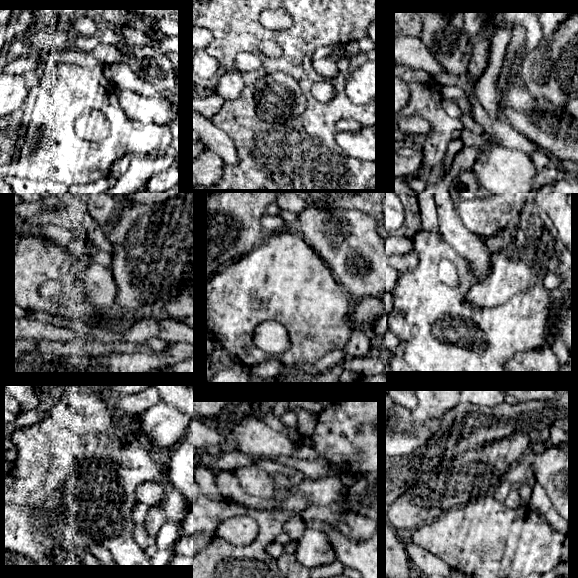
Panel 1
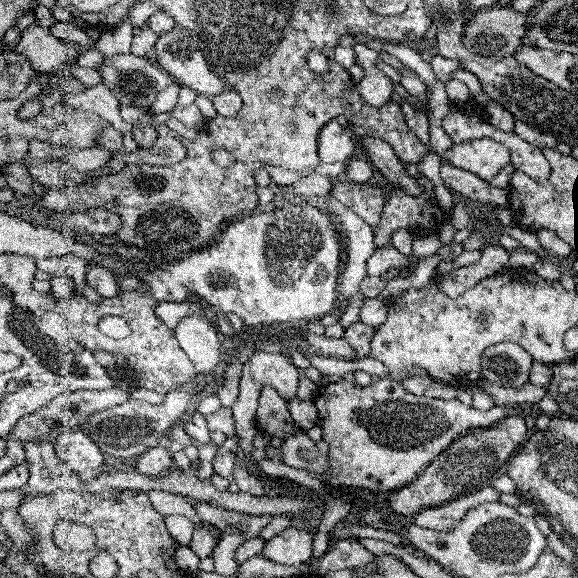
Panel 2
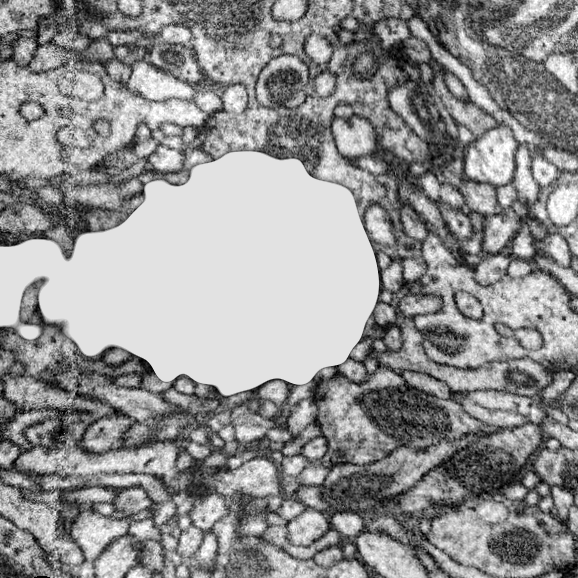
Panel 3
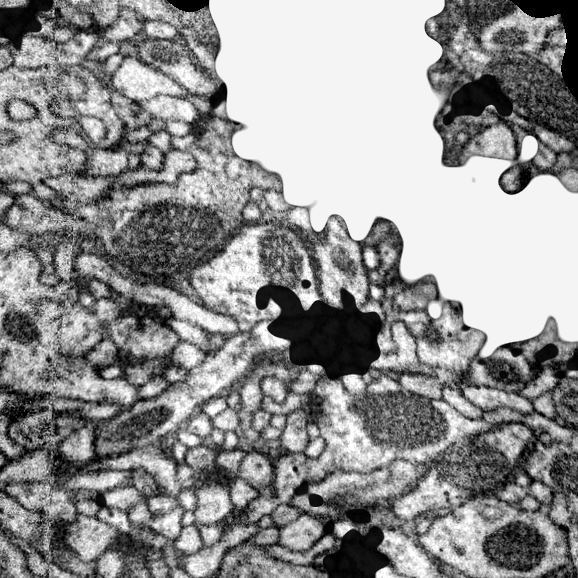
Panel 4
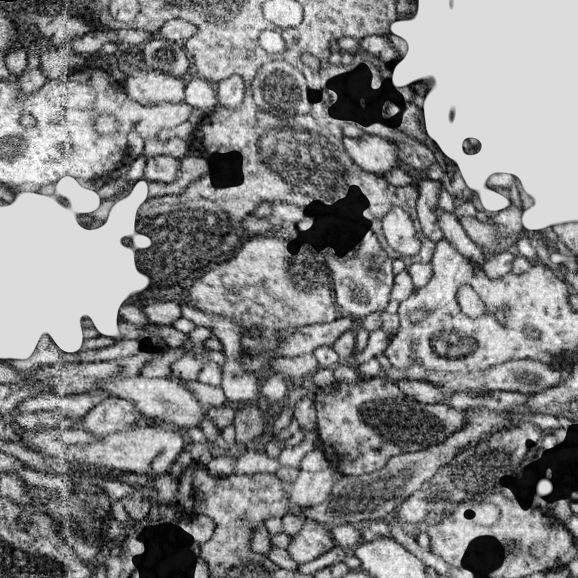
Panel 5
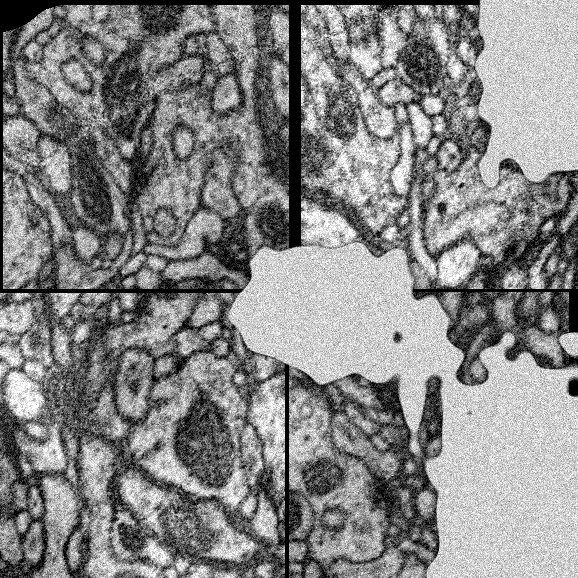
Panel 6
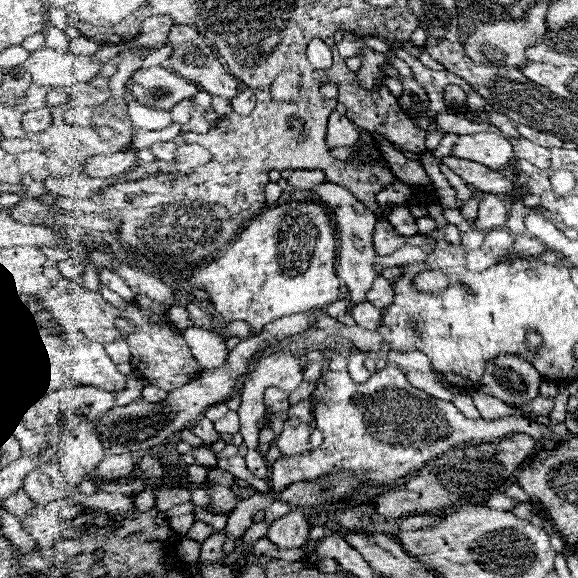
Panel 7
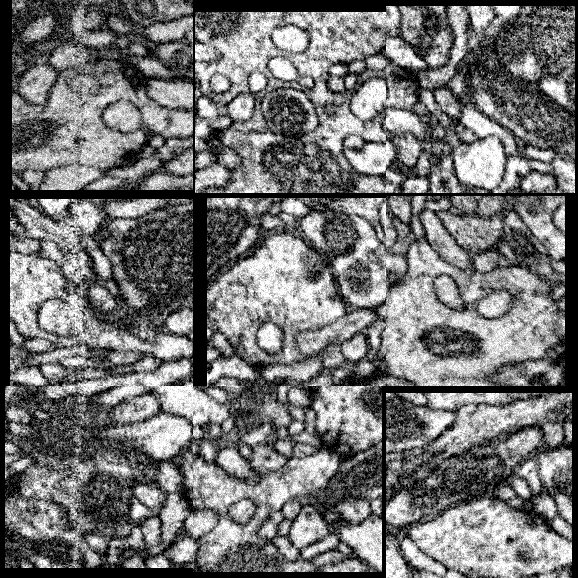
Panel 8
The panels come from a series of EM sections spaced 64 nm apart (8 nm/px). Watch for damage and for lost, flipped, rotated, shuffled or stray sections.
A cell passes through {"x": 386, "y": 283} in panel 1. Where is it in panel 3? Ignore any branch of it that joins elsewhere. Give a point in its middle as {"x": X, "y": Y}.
{"x": 392, "y": 282}

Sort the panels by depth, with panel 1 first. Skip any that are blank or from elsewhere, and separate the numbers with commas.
1, 8, 5, 3, 4, 7, 2, 6

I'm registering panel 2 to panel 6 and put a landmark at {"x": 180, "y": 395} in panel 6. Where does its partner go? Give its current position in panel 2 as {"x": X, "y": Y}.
{"x": 351, "y": 431}

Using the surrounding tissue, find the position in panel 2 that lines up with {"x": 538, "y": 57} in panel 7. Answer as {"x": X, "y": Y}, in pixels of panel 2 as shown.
{"x": 543, "y": 44}

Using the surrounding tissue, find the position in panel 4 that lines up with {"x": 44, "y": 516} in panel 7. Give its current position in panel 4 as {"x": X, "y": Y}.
{"x": 34, "y": 522}

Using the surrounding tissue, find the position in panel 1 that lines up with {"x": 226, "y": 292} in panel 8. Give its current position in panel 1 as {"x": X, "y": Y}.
{"x": 221, "y": 290}

